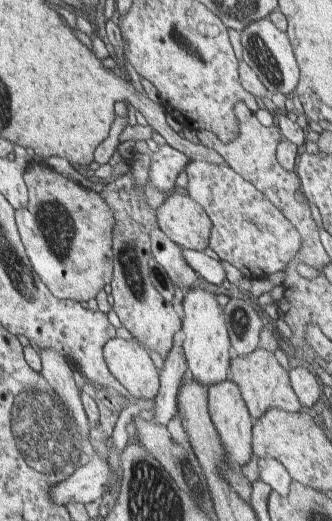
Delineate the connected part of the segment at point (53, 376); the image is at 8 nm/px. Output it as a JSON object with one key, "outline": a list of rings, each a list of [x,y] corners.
{"outline":[[[42,348],[39,352],[42,362],[42,375],[53,387],[55,395],[69,406],[75,422],[79,428],[83,428],[84,434],[89,433],[91,424],[87,413],[83,410],[81,390],[73,379],[73,372],[67,365],[65,357],[55,349]]]}

